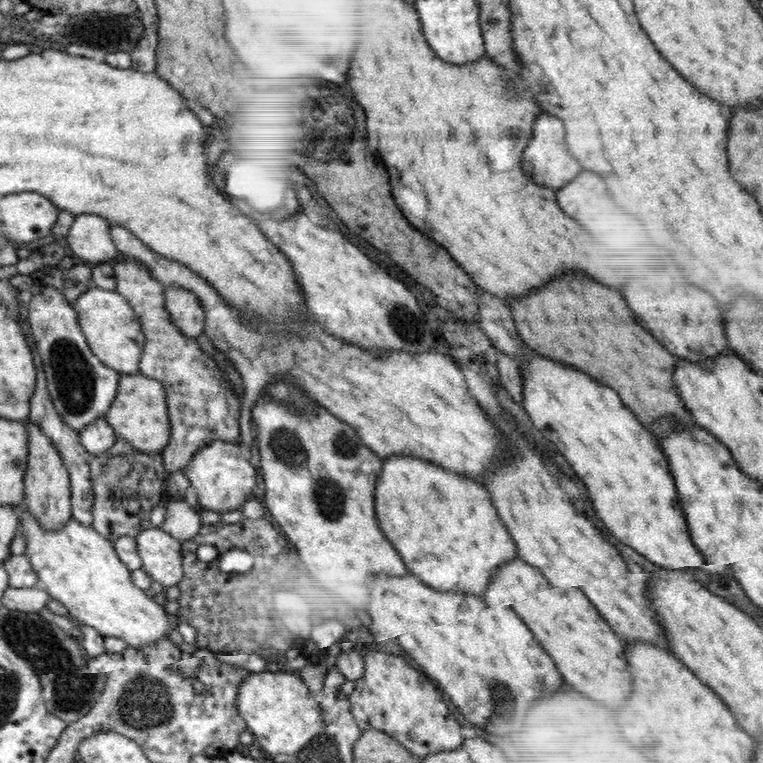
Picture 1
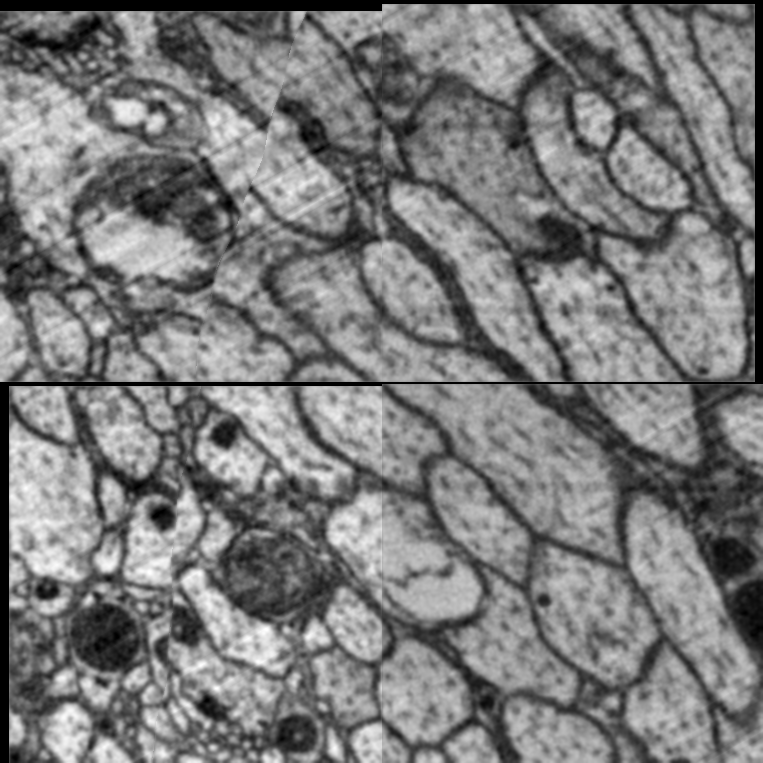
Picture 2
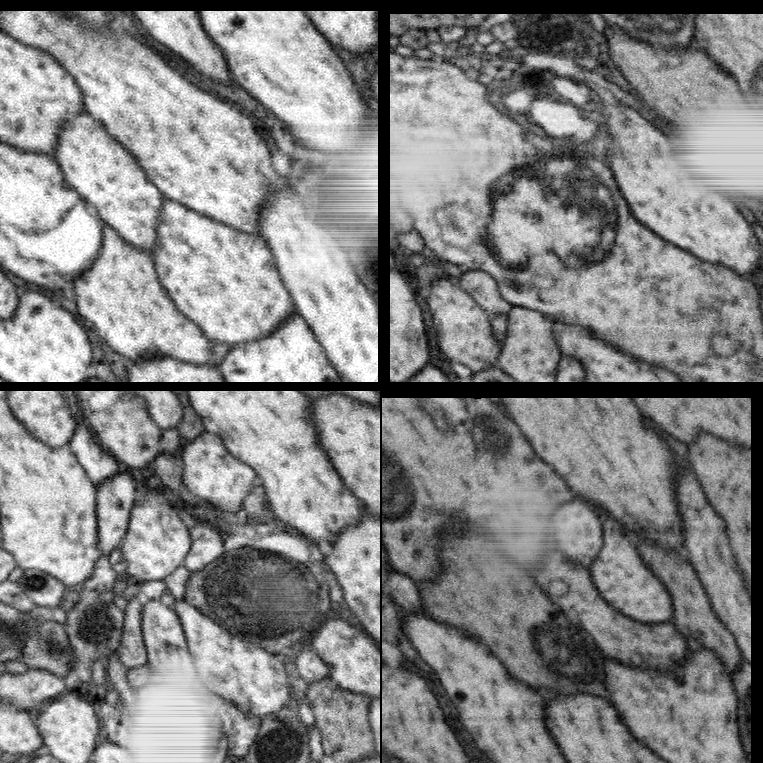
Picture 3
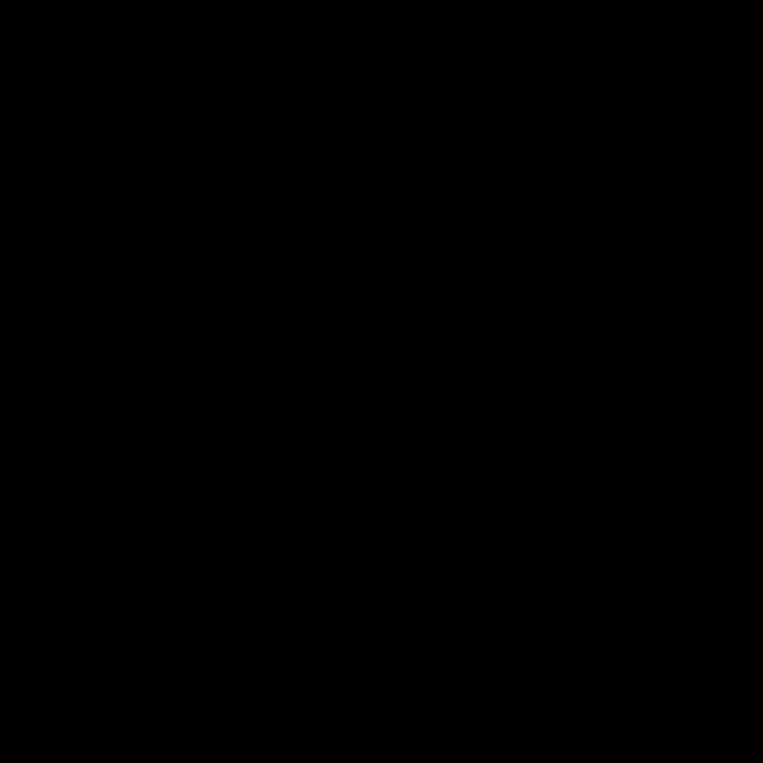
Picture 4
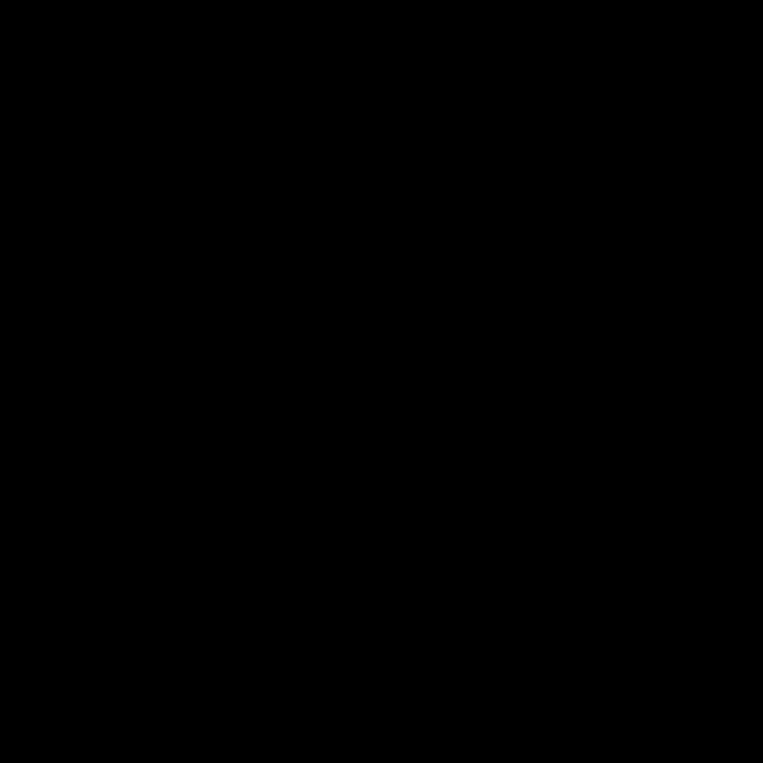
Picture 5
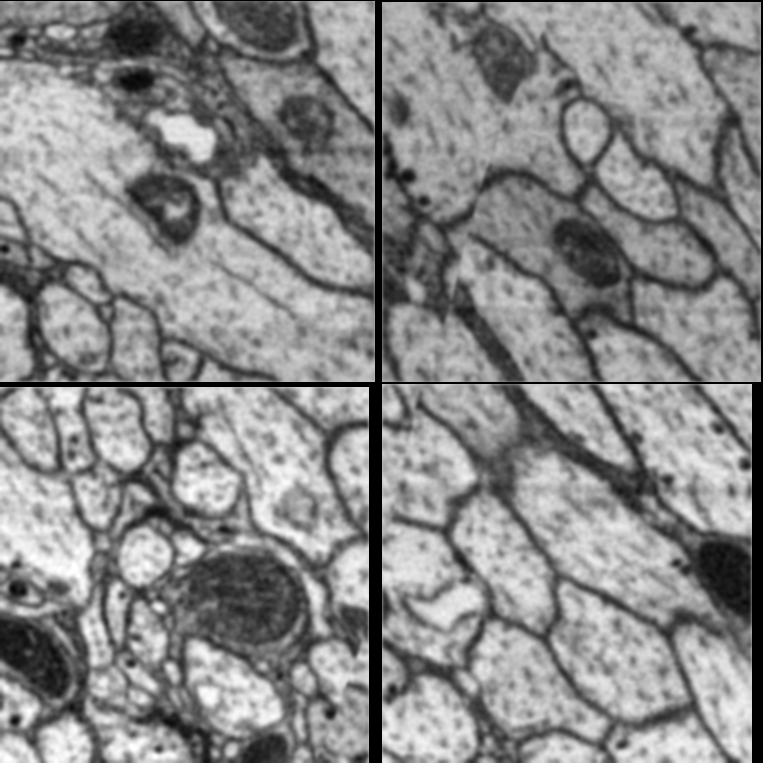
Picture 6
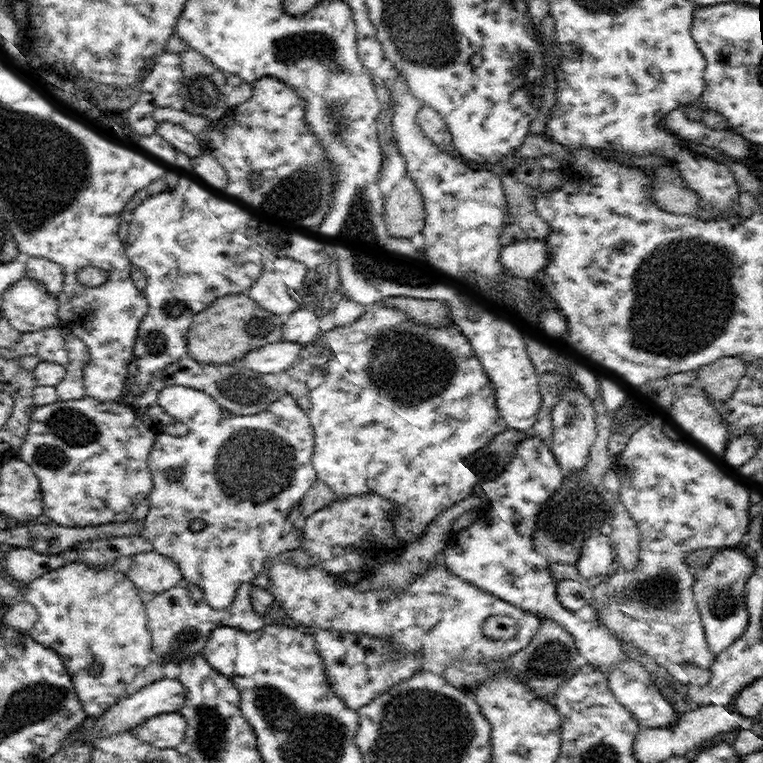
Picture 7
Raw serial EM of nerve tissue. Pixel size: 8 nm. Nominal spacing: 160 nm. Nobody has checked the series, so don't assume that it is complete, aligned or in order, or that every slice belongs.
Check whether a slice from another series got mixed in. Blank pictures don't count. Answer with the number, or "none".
7

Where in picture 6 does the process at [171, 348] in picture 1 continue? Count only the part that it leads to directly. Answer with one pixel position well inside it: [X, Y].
[136, 356]

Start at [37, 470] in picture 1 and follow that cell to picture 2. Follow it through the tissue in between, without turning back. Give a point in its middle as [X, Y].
[40, 396]

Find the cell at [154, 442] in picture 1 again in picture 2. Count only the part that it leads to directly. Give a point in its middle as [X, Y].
[116, 420]

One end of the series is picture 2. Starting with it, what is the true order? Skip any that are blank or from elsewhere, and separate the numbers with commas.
2, 3, 6, 1

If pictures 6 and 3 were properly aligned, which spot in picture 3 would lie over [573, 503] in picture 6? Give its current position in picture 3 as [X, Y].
[196, 142]

